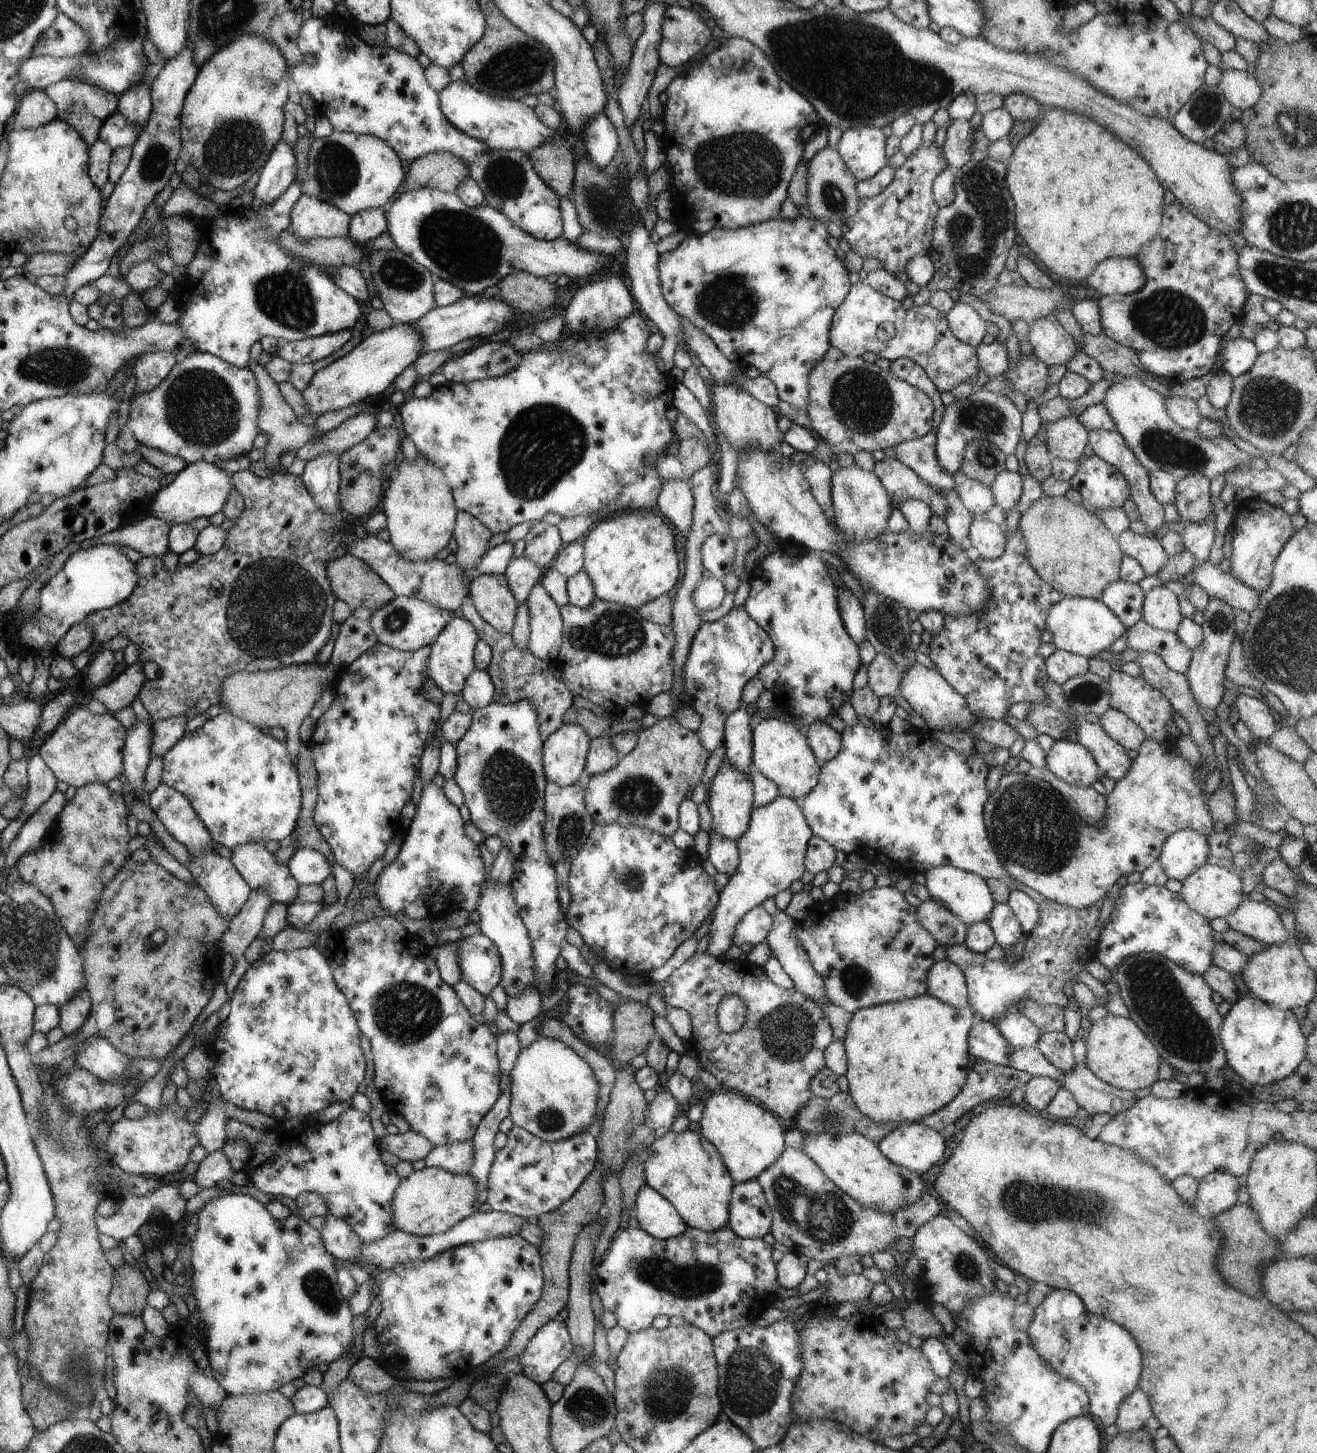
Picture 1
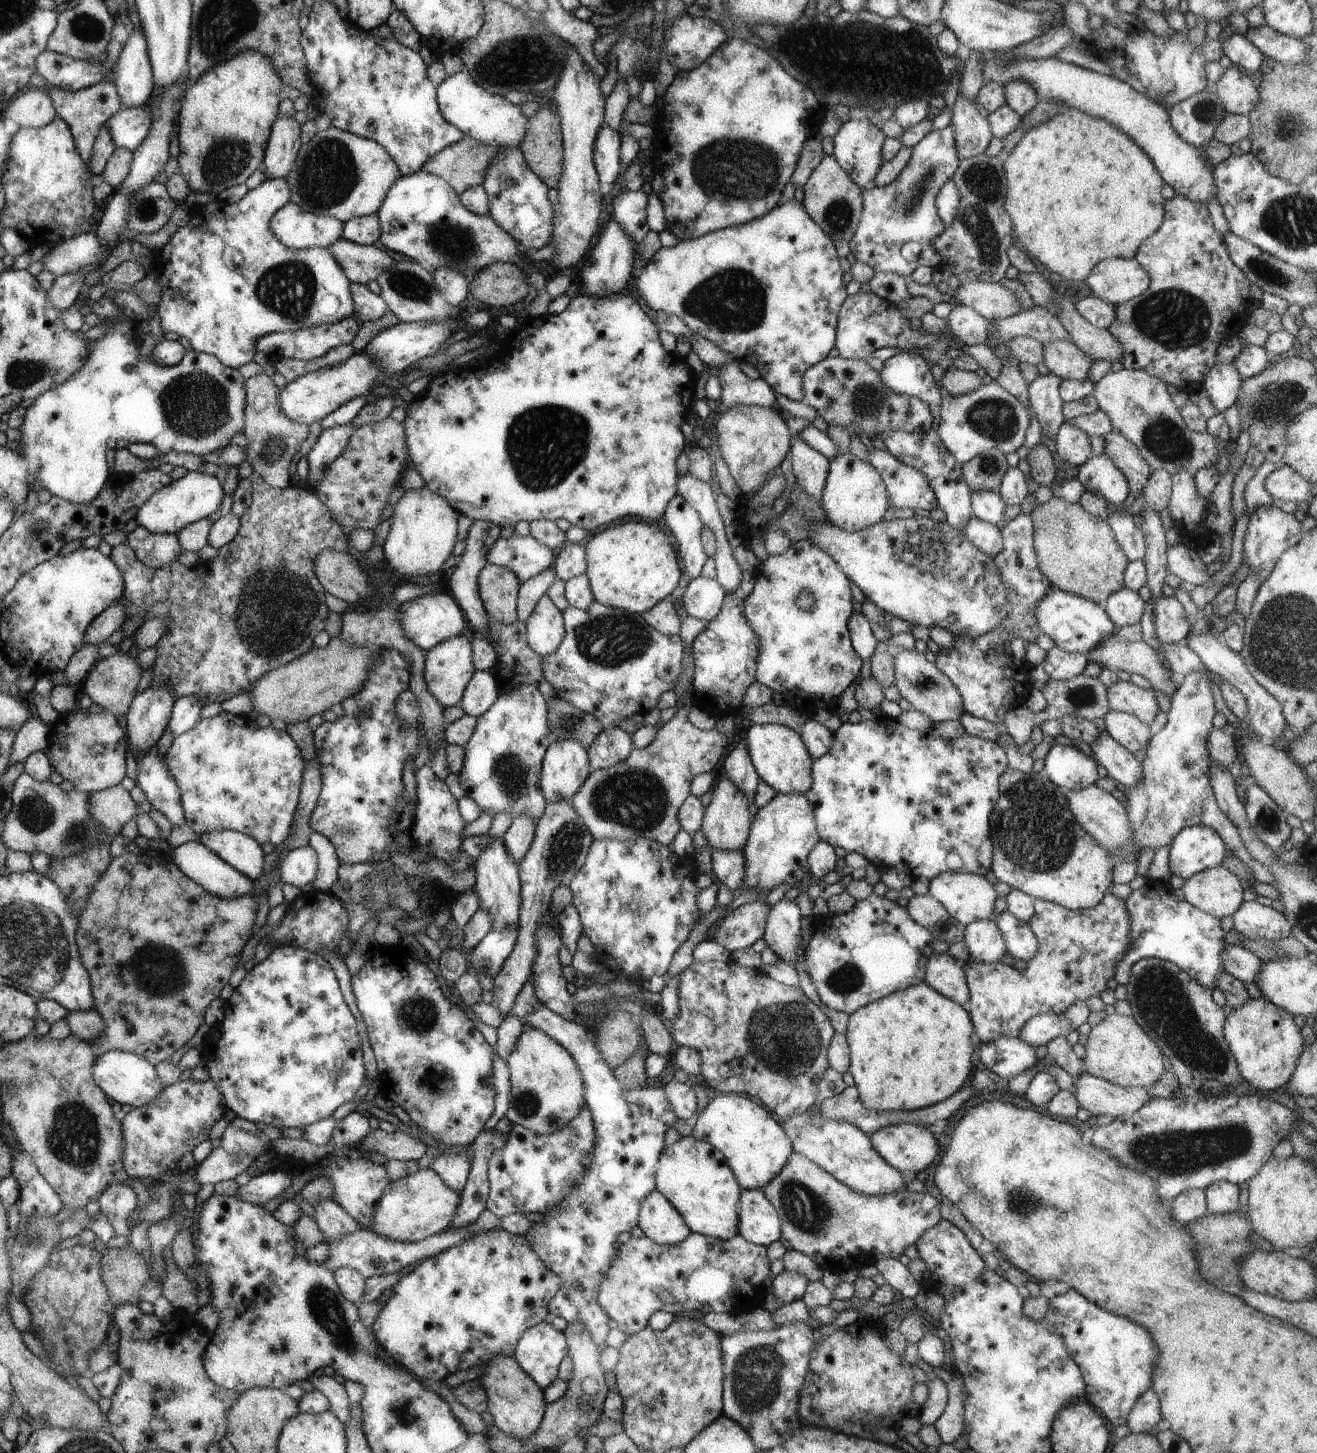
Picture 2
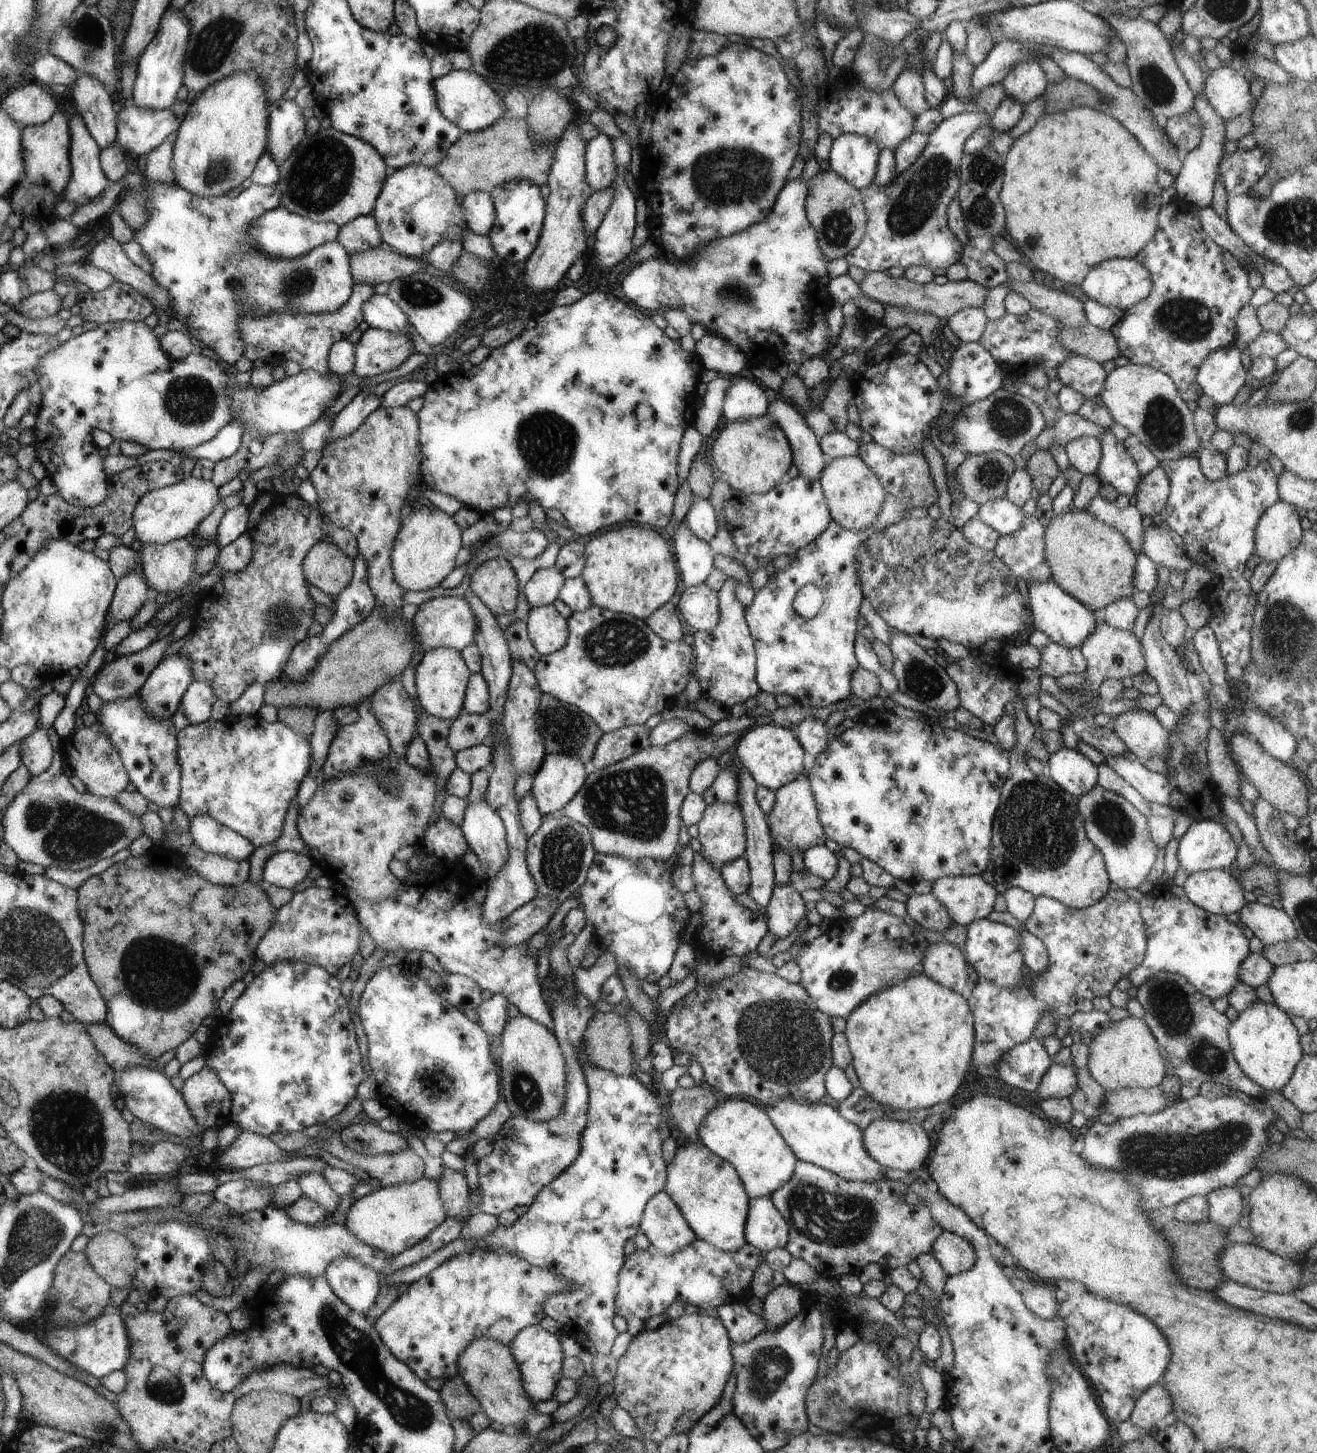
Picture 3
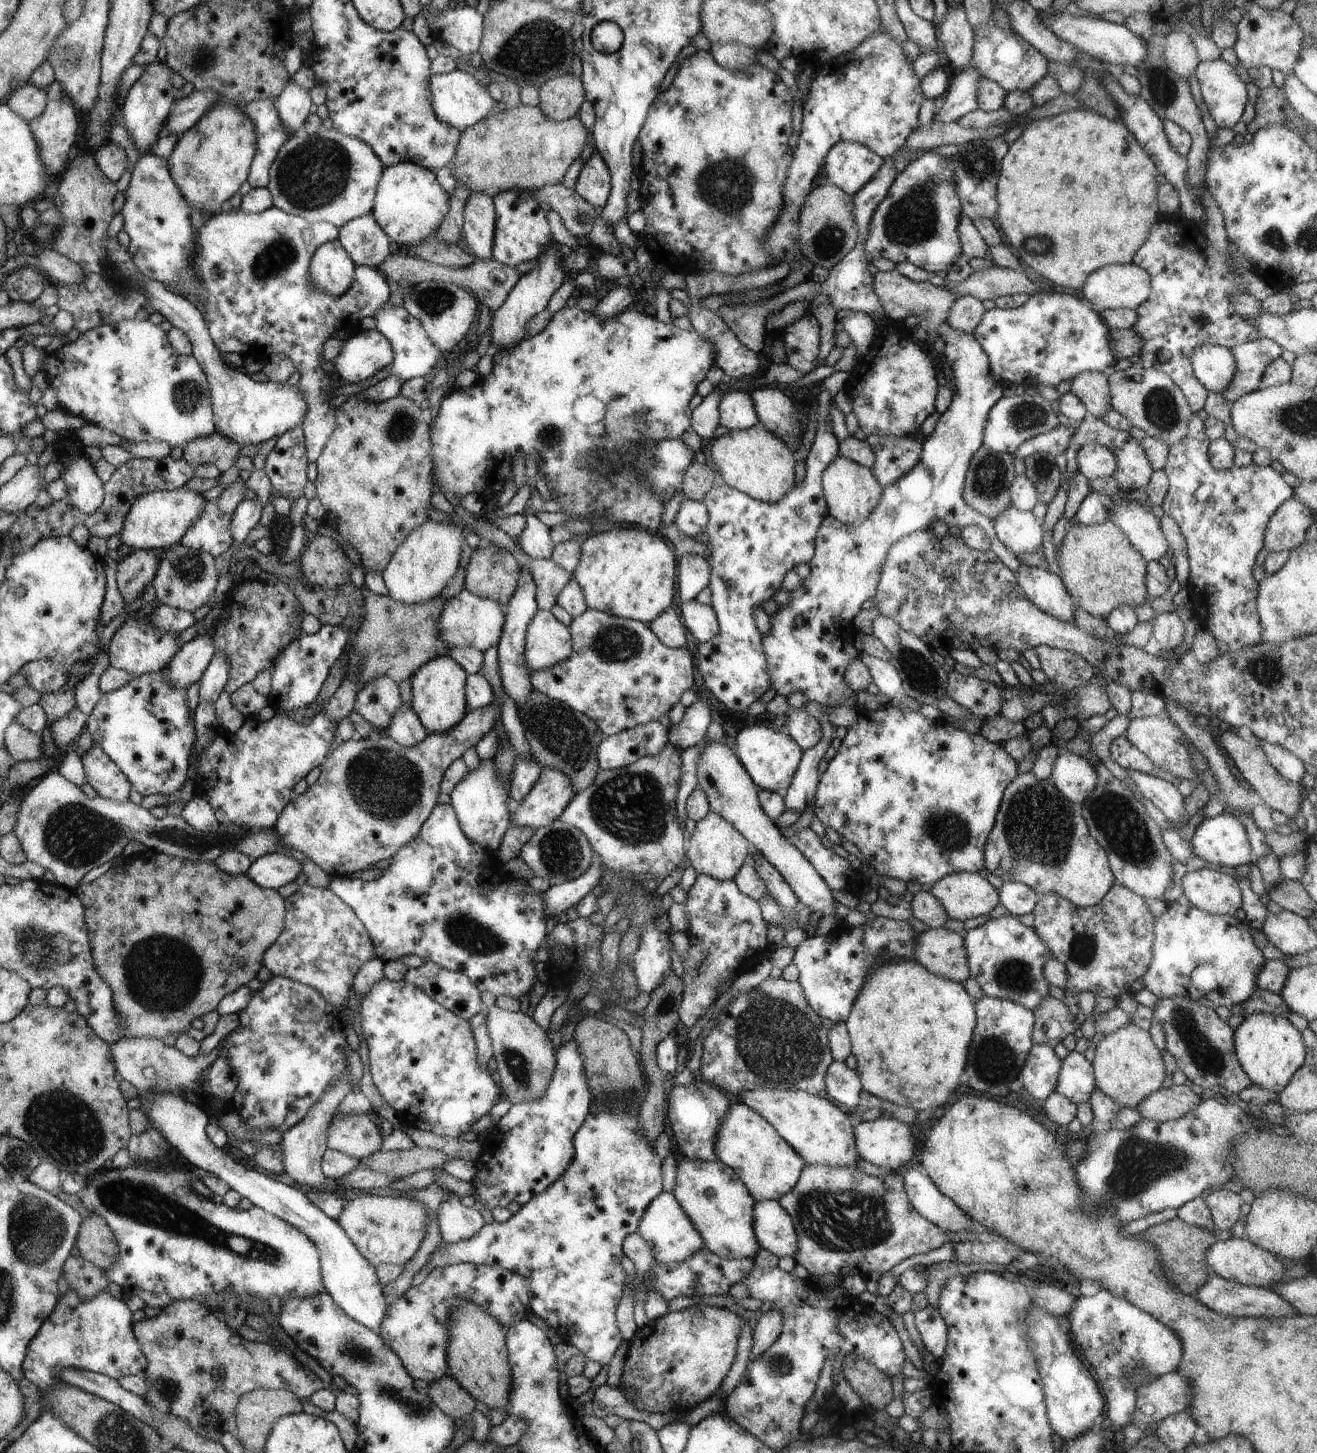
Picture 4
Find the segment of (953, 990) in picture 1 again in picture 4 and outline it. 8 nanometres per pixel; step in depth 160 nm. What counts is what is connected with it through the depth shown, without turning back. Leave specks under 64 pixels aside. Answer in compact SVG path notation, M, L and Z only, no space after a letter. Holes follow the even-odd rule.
M944 927L919 934L915 961L932 974L957 983L971 976L962 936Z

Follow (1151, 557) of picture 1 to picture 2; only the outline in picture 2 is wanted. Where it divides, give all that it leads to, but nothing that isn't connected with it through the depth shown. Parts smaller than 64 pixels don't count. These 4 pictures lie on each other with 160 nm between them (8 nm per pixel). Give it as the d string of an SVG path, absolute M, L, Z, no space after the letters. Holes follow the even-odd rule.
M1111 512L1108 524L1129 561L1143 561L1147 551L1142 530L1134 525L1130 512Z

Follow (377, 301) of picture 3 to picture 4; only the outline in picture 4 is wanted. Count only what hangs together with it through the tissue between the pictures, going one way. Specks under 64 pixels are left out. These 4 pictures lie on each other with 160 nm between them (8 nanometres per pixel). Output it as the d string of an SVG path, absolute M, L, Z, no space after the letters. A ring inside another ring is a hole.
M390 299L373 317L376 323L375 329L379 330L394 347L395 360L388 366L388 374L404 381L412 377L425 377L435 367L436 361L444 358L442 351L431 341L419 319L414 318L402 305L393 305Z

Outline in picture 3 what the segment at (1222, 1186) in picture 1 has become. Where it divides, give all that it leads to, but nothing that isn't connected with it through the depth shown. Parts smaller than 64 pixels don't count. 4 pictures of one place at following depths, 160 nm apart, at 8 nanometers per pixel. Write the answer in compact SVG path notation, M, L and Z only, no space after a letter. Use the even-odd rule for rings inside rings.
M1236 1185L1219 1188L1208 1193L1207 1196L1209 1218L1217 1225L1229 1229L1240 1222L1244 1197Z

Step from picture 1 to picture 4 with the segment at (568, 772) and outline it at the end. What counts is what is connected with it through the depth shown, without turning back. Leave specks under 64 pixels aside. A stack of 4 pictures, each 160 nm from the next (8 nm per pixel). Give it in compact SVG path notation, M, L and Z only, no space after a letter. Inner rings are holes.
M543 767L541 775L522 803L514 804L512 826L537 828L559 818L575 796L575 784L554 767Z

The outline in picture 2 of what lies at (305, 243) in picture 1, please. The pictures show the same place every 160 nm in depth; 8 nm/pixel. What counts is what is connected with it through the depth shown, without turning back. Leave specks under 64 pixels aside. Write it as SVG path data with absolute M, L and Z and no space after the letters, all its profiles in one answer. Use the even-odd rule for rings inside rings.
M343 236L327 248L354 284L367 284L370 280L376 280L395 261L374 245L359 245Z

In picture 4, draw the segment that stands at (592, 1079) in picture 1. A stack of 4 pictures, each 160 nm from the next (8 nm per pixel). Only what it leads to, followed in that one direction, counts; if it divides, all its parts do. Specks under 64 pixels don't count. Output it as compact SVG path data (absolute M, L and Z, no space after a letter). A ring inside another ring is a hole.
M493 1006L487 1012L487 1027L495 1045L494 1068L505 1098L511 1104L539 1101L545 1095L550 1078L555 1074L557 1058L554 1058L554 1044L549 1032L542 1030L528 1012L506 1012Z

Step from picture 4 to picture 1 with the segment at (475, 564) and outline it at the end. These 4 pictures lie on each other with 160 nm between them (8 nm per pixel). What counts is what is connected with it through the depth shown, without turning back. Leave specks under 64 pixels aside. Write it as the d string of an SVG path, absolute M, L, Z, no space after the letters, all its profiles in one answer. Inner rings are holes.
M477 575L469 582L469 597L486 622L503 635L514 628L516 598L506 575Z

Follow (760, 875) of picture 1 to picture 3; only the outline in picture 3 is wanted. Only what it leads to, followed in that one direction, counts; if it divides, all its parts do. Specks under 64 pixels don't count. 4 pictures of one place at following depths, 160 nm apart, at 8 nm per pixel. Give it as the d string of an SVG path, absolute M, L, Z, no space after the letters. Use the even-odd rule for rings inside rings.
M807 774L800 775L795 781L781 786L775 794L775 803L767 814L767 823L774 847L786 852L800 850L804 852L810 847L824 845L826 835L818 818L818 809Z

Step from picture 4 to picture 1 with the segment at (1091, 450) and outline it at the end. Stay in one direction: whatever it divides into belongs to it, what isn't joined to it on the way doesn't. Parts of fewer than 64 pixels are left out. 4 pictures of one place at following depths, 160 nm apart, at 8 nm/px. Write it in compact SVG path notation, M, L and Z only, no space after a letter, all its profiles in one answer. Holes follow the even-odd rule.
M1072 414L1047 424L1045 443L1054 458L1074 461L1083 456L1088 435L1087 428Z

